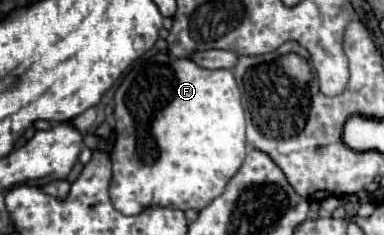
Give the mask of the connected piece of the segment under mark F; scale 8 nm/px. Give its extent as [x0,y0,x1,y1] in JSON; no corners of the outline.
[111,53,247,215]

